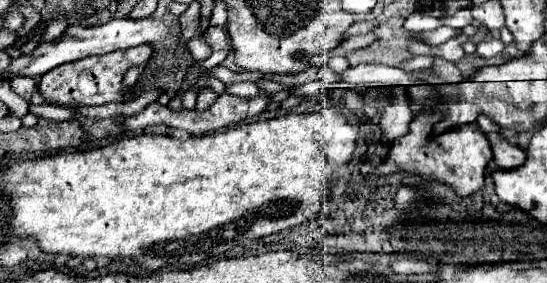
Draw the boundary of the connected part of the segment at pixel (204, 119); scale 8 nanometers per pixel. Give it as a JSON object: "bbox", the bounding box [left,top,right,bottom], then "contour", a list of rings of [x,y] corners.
{"bbox":[122,94,270,136],"contour":[[[222,94],[216,98],[216,102],[204,110],[204,112],[198,112],[198,110],[170,110],[168,106],[162,106],[158,102],[152,102],[150,106],[146,106],[140,114],[136,116],[130,116],[130,118],[124,118],[122,124],[128,128],[128,130],[142,130],[146,126],[152,126],[152,124],[166,124],[166,126],[172,126],[172,128],[180,128],[180,130],[186,130],[190,132],[192,136],[198,136],[198,134],[208,134],[208,132],[214,132],[214,130],[220,130],[220,128],[226,128],[226,126],[232,126],[232,124],[240,124],[242,120],[248,120],[260,112],[264,112],[270,104],[270,96],[268,94],[258,94],[258,96],[250,96],[250,98],[240,98],[240,96],[232,96],[232,94]]]}

